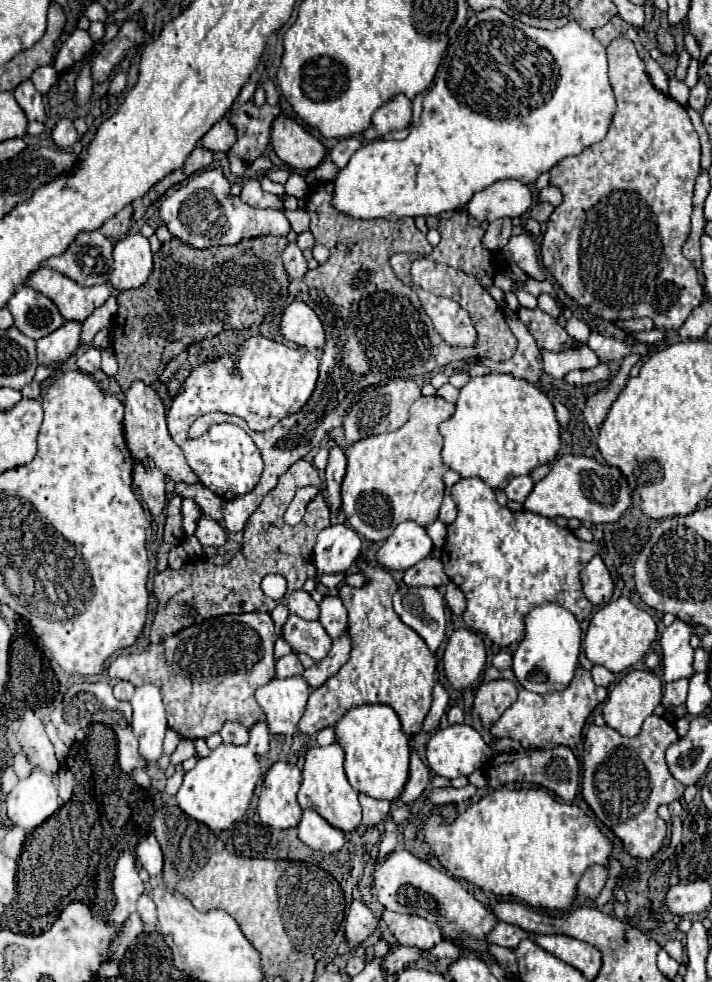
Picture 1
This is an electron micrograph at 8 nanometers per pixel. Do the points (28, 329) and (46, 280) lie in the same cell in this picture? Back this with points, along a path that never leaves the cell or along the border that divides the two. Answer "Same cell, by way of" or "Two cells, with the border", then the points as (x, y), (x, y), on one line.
Two cells, with the border (25, 285), (47, 296), (57, 306), (61, 316), (66, 321)

